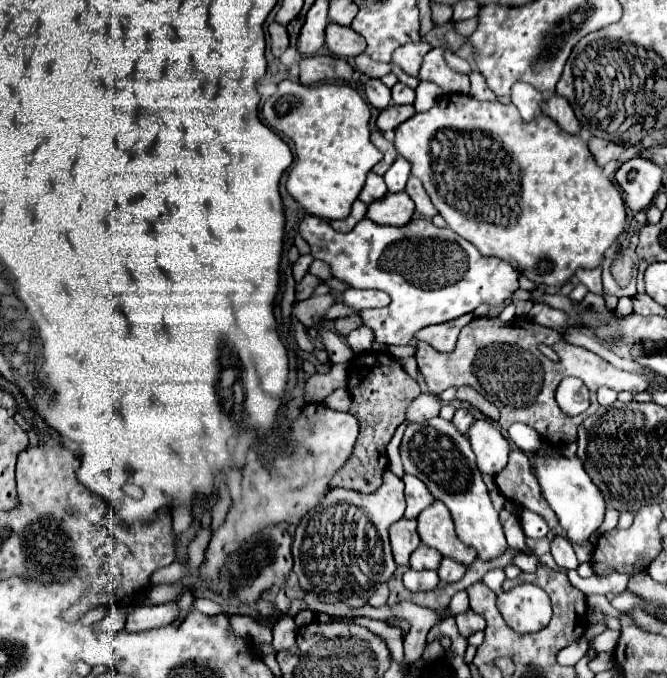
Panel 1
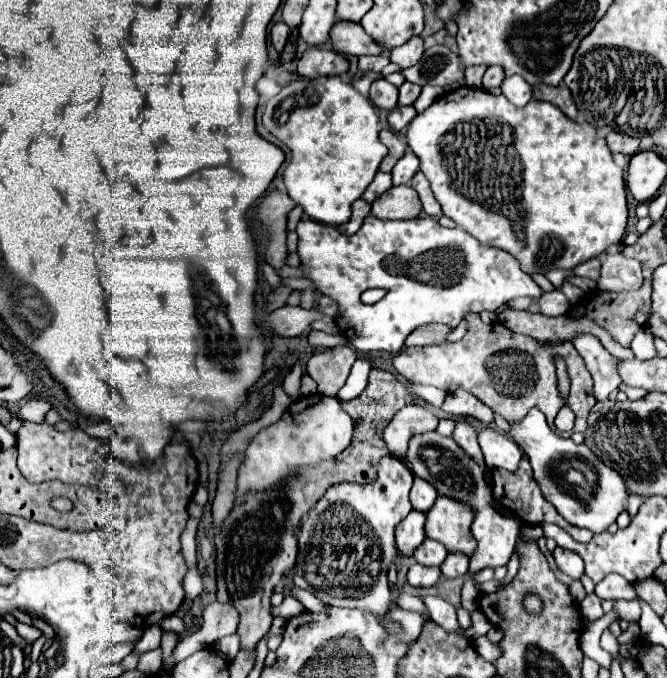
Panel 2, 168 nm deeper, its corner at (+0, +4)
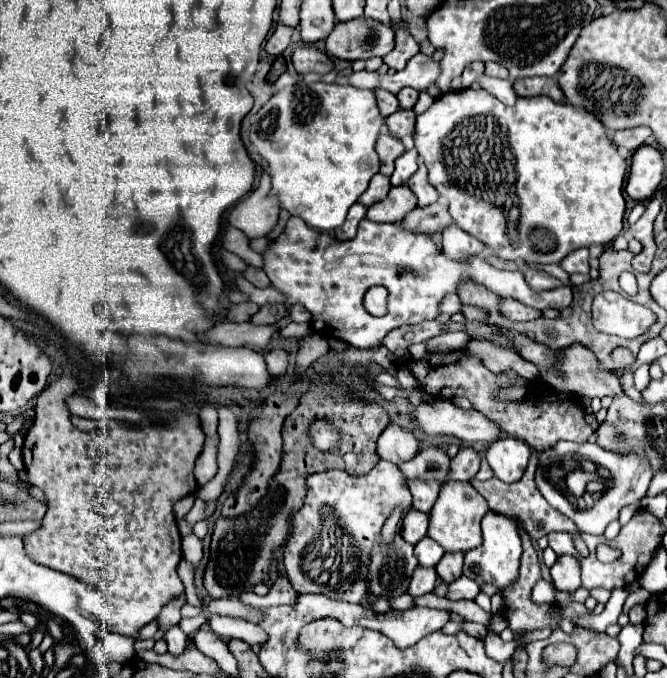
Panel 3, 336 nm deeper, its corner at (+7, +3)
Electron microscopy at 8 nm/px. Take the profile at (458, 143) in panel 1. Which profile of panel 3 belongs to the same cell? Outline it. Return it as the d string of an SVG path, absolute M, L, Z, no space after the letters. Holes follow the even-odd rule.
M459 90L459 92L447 92L441 98L435 100L435 104L417 116L417 132L415 132L415 148L419 152L421 162L429 170L429 182L437 188L441 198L447 198L449 202L449 214L453 222L469 232L471 236L479 238L487 250L503 260L523 260L527 264L551 264L561 262L569 252L591 246L591 244L609 244L623 228L623 212L625 212L625 200L623 200L623 180L627 172L625 160L619 156L617 146L609 138L607 130L603 128L601 120L591 114L585 108L573 108L571 104L559 104L549 100L547 96L529 96L529 98L517 98L515 106L505 106L497 98L489 96L485 90Z

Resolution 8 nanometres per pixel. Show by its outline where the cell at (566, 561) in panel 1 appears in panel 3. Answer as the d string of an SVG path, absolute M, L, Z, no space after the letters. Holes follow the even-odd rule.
M559 556L555 566L551 568L553 584L561 592L575 592L581 586L581 568L571 556Z

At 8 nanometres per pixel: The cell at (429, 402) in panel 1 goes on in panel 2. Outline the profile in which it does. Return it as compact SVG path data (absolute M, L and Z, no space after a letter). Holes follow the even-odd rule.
M410 403L410 405L402 407L392 417L388 427L384 429L384 441L386 441L392 455L404 457L404 451L408 447L408 439L416 433L436 429L436 425L438 425L438 417L434 413L430 413L422 405Z

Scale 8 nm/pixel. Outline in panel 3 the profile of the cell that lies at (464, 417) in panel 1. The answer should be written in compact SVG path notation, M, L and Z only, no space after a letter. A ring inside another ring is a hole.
M459 448L459 454L451 460L451 468L447 474L447 480L471 480L475 478L477 470L479 470L479 462L481 462L481 454L475 452L473 448Z

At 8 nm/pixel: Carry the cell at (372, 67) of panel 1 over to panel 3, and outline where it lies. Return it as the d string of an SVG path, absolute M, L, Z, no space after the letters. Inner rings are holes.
M369 58L369 60L357 60L353 62L353 70L359 72L359 70L379 70L379 66L383 64L381 58Z

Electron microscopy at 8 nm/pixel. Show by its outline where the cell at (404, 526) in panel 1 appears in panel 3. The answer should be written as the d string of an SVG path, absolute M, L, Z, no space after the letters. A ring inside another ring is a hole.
M411 508L403 518L401 534L409 544L417 544L421 538L427 536L427 526L429 526L429 514L421 514L419 510Z

